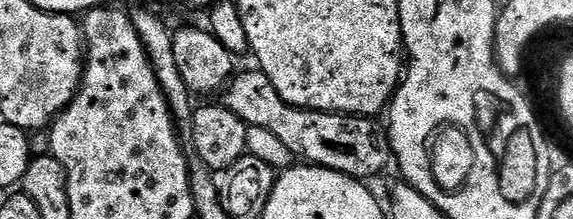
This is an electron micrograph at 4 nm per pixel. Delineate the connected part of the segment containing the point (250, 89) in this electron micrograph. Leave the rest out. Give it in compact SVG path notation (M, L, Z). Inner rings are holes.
M259 70L244 72L241 76L240 73L233 75L226 85L223 96L222 103L225 108L238 114L238 118L242 118L249 127L270 130L270 133L276 135L286 149L292 152L297 161L315 164L317 168L329 168L335 172L352 176L355 180L368 182L371 181L371 176L378 175L393 159L392 143L388 140L387 131L383 127L368 128L369 117L344 116L340 112L319 112L309 108L290 106L280 97L278 90L274 90L270 78L266 78L266 74Z

